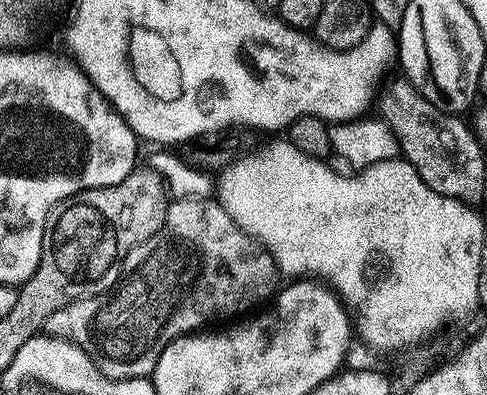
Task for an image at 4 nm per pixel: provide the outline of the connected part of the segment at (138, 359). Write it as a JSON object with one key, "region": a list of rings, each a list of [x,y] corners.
{"region":[[[210,197],[175,198],[167,206],[162,228],[128,253],[122,263],[122,278],[109,298],[102,301],[107,303],[98,299],[70,303],[53,314],[47,323],[47,330],[53,338],[76,344],[108,378],[144,379],[153,376],[160,353],[164,353],[173,339],[201,332],[210,325],[205,323],[213,319],[233,320],[253,312],[250,311],[253,307],[261,308],[269,304],[279,290],[278,279],[280,272],[270,252],[258,240],[244,233],[244,229],[228,217],[221,203]]]}

